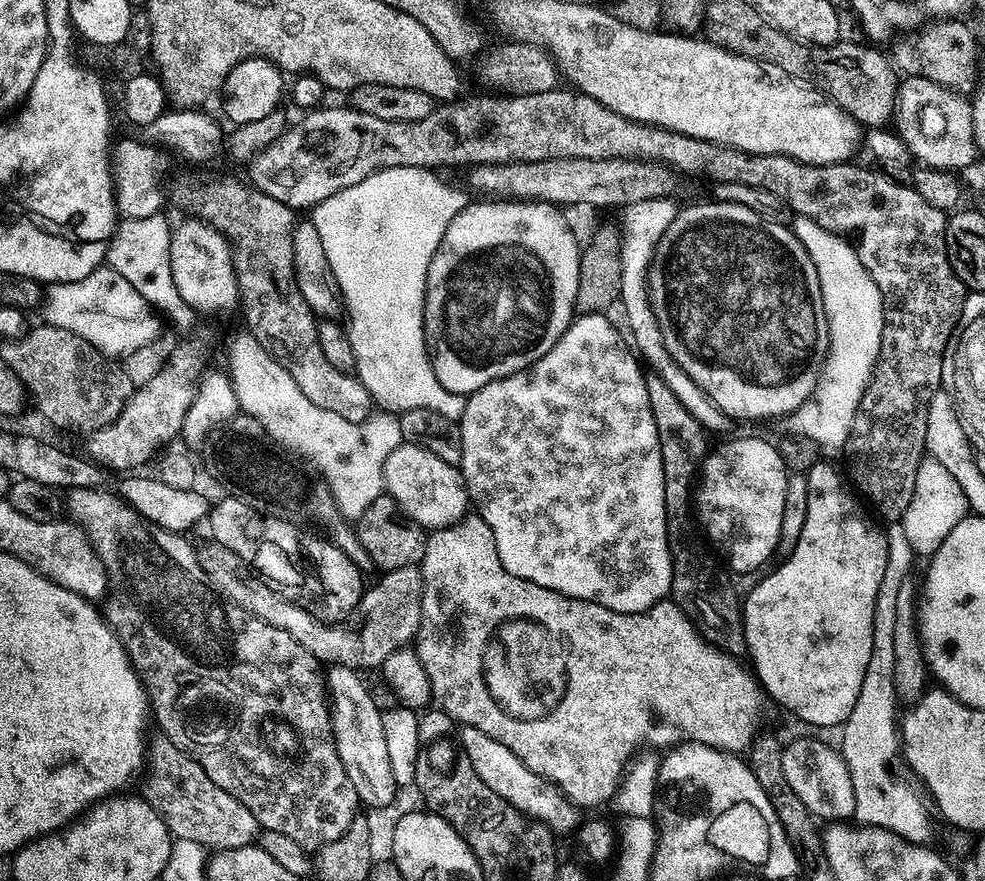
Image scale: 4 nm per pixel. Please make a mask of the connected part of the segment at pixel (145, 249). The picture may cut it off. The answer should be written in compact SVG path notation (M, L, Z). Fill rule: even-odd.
M157 214L148 219L123 219L108 242L106 260L109 267L122 274L159 313L166 318L168 316L178 326L188 326L196 318L196 312L178 294L173 282L169 244L171 229L168 226L164 227L162 217L163 215Z

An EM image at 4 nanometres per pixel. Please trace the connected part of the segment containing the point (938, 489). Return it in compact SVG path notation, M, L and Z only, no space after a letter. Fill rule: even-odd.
M936 460L920 463L914 482L914 498L910 498L910 506L906 506L902 521L906 539L915 555L931 558L938 546L942 546L946 534L950 534L950 530L954 530L954 526L958 526L969 512L968 498L954 476L948 474L946 466Z

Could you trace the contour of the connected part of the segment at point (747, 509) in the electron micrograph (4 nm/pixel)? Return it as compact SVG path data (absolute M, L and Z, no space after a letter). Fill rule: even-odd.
M756 436L728 440L705 455L695 489L695 515L706 536L708 531L707 539L719 549L728 567L736 573L752 572L762 567L772 555L777 555L789 475L779 447Z

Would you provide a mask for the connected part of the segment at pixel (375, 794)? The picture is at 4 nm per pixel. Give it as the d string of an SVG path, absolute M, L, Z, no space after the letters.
M333 667L330 672L330 696L334 701L334 735L346 774L354 782L354 790L369 809L386 806L396 794L394 770L386 750L386 737L382 728L382 708L372 701L372 696L360 685L355 671Z

